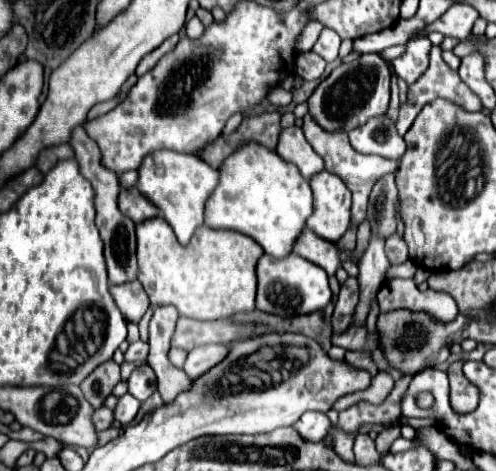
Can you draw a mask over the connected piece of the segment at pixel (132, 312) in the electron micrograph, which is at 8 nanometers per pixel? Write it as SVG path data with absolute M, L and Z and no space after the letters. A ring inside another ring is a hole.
M132 282L132 284L122 284L122 286L110 286L110 292L112 292L122 316L128 322L138 324L150 306L150 300L148 300L142 284Z

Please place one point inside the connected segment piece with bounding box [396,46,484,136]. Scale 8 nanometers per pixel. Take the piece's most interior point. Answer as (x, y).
(439, 81)

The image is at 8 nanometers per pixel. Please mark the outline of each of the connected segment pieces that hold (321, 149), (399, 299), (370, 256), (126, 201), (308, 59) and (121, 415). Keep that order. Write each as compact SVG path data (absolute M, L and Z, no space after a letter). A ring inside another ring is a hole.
M306 114L304 116L304 136L306 140L310 142L310 146L316 150L316 154L324 160L324 168L328 172L334 172L338 174L344 184L348 186L348 190L352 192L352 224L354 226L360 226L364 222L364 208L366 208L366 202L368 202L368 196L370 196L370 190L372 186L376 184L376 180L380 180L382 176L386 174L394 174L398 170L398 162L396 160L388 160L388 158L382 158L382 156L366 156L366 154L360 154L356 152L352 146L350 146L350 140L346 136L346 132L326 132L322 130L322 126L312 118L312 114Z
M390 280L382 286L382 312L392 312L392 310L410 310L410 312L426 312L434 322L440 320L440 324L448 324L458 316L458 306L452 300L452 296L448 296L446 292L436 292L436 290L426 290L420 292L414 284L414 280Z
M376 236L370 238L370 246L368 246L366 254L362 256L358 268L360 268L360 274L358 274L360 302L358 302L358 308L354 314L354 324L364 326L368 310L370 310L370 300L380 290L380 284L384 282L386 268L390 268L388 258L384 256L384 240L380 240Z
M136 186L120 190L118 206L120 206L120 212L122 212L124 216L128 216L130 220L134 220L136 224L160 214L160 212L156 210L156 206L150 204L150 200L148 200Z
M302 52L296 54L294 60L294 74L304 80L316 80L322 76L326 62L316 52Z
M124 394L124 396L120 398L120 402L118 402L118 408L114 408L114 416L116 416L116 420L118 420L120 424L126 426L126 424L130 424L130 422L136 418L138 410L140 410L140 402L138 402L134 396Z

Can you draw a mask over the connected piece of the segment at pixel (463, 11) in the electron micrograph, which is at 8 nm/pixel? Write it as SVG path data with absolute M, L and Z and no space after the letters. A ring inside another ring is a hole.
M454 4L436 22L432 22L430 28L432 32L440 32L442 36L464 40L470 34L476 18L478 18L478 12L472 6Z

